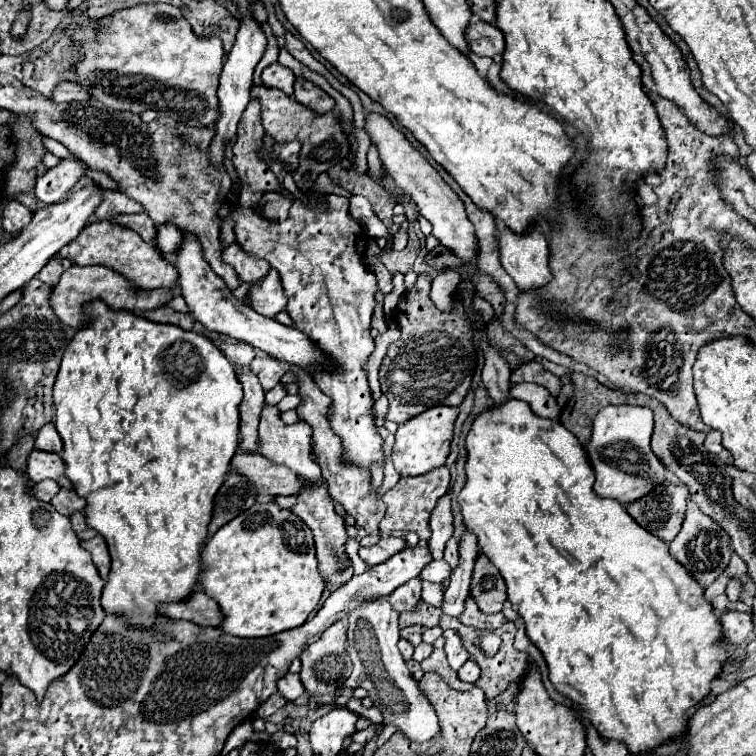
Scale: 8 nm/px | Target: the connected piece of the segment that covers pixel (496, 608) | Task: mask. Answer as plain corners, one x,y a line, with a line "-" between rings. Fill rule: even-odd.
479,553
473,569
471,579
471,597
475,599
477,607
485,613
499,613
507,599
505,581
501,573
489,563
489,559

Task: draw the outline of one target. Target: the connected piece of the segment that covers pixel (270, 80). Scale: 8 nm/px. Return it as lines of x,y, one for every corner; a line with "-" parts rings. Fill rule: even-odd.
273,63
269,67
263,69
261,73
261,79
263,79
263,85
265,87
275,87
275,89
281,89
283,93
291,95
293,93
293,85
295,85
295,75
291,69
283,67
281,63

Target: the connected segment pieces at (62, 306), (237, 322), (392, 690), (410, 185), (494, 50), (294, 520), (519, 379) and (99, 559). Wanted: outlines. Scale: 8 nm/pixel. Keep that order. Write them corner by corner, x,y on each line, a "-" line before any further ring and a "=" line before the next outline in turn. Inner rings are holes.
73,265
69,267
59,283
51,289
49,293
49,305
53,309
53,313
69,327
77,329
85,317
81,315
81,307
85,301
93,301
93,299
103,299
109,307
113,309
129,309
129,311
147,311
147,309
155,309
163,303
167,303
173,297
175,291
171,289
155,289
155,291
135,291
133,285
117,271
105,267
105,265
89,265
89,267
81,267
81,265
=
183,233
183,241
175,253
175,265
179,269
179,285
181,285
183,297
187,301
187,307
189,307
191,315
205,329
229,335
229,337
239,339
239,341
245,341
245,343
253,345
255,349
261,349
263,353
267,353
279,361
293,363
293,365
299,365
303,369
309,369
309,371
323,367
323,365
329,365
329,361
323,357
323,353
313,345
313,341
305,333
301,333
293,327
285,327
285,325
277,323
275,319
261,317
249,305
241,303
229,291
225,281
213,273
211,265
203,257
201,241
197,241
191,233
=
375,599
349,613
347,651
353,661
353,673
345,681
345,685
365,687
369,699
373,701
373,707
377,707
383,713
385,725
395,725
413,743
425,743
439,733
441,729
439,717
433,705
429,705
429,697
421,693
419,681
413,679
411,671
407,669
397,649
397,641
399,641
397,619
399,613
385,599
=
367,113
365,131
369,133
371,143
377,147
379,159
383,167
387,169
387,175
397,183
399,189
411,195
411,199
419,207
419,213
431,221
433,235
441,241
441,245
449,247
455,255
469,261
477,251
477,237
475,237
471,221
467,219
465,205
457,197
457,193
453,193
453,189
443,181
439,171
423,157
423,153
417,147
409,143
409,139
387,119
387,115
=
479,21
467,27
467,41
475,55
479,57
495,57
505,49
505,37
499,27
=
255,503
251,509
229,521
229,525
221,527
207,541
201,561
203,571
199,575
199,585
221,607
223,621
219,629
235,637
265,637
303,625
325,589
325,581
317,571
311,529
293,511
281,509
277,503
=
531,361
519,369
515,369
511,373
511,383
523,383
523,381
531,381
537,385
543,385
549,389
551,395
559,395
561,391
561,379
557,375
553,375
551,371
543,369
543,365
539,361
=
95,535
93,539
85,541
83,547
91,553
93,557
93,563
97,565
99,569
99,575
103,581
107,581
107,575
109,575
109,569
111,569
111,557
109,557
109,549
105,545
105,539
101,535

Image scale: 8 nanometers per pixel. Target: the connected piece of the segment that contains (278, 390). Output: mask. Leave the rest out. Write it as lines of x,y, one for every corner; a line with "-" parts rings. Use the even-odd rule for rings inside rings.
279,383
277,387
273,387
269,393
265,393
265,405
277,405
283,397
285,397
285,389
283,389
283,383

